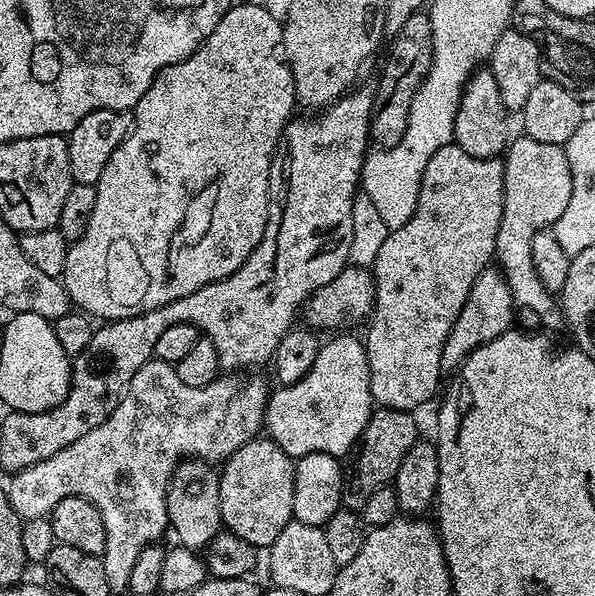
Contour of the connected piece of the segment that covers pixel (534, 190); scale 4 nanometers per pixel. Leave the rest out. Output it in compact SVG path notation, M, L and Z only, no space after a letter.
M520 134L509 143L503 153L504 162L504 205L502 222L496 235L495 263L503 272L506 282L512 290L515 307L529 312L536 320L544 324L561 323L562 312L554 301L553 293L542 286L534 270L534 257L530 254L530 242L534 234L544 228L555 225L566 210L572 193L572 175L570 162L563 147L550 142L538 142L534 138Z

